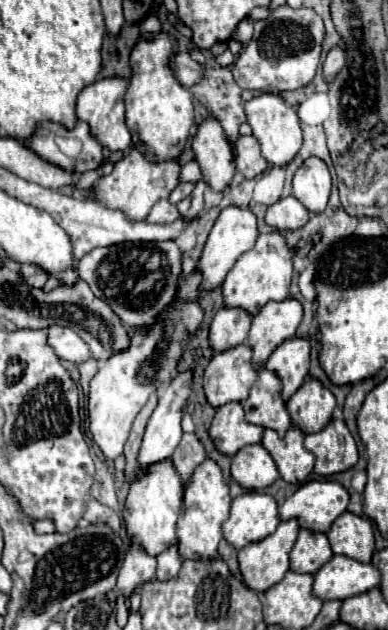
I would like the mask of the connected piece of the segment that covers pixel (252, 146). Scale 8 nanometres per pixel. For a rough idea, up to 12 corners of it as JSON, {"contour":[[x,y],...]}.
{"contour":[[253,135],[237,139],[235,163],[245,179],[261,175],[269,163]]}

